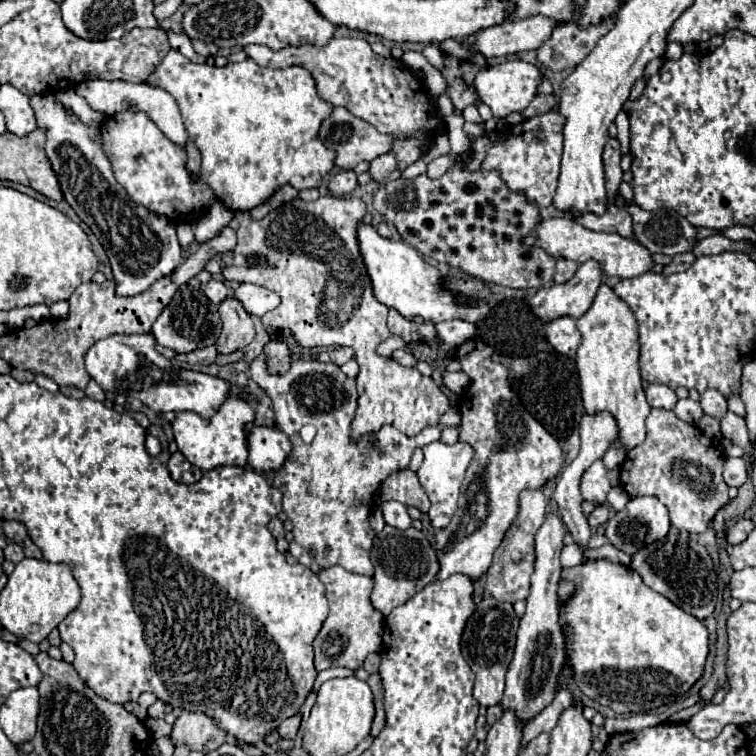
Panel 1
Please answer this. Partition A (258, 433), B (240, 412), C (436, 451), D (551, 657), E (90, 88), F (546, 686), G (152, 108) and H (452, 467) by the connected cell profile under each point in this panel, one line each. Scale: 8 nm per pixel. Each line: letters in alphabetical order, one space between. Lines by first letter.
A
B
C H
D F
E G

